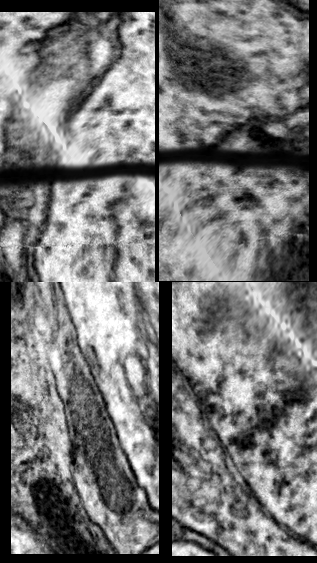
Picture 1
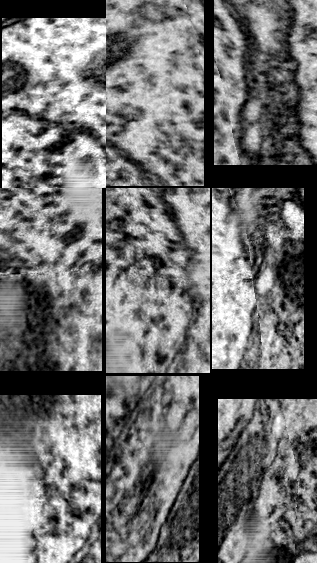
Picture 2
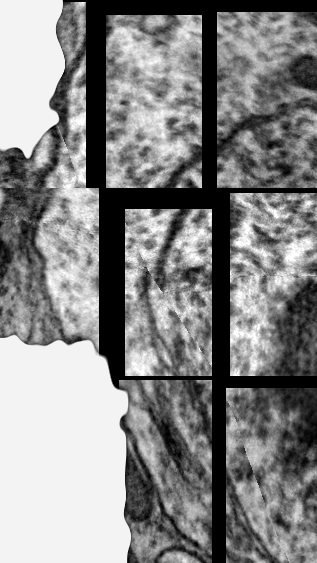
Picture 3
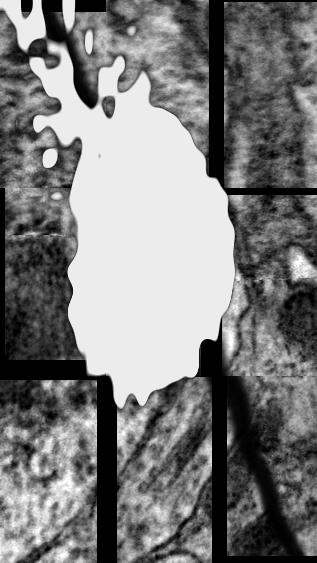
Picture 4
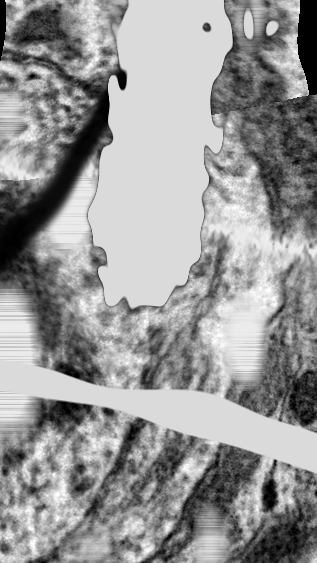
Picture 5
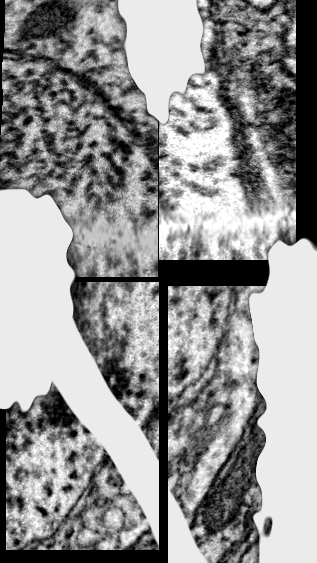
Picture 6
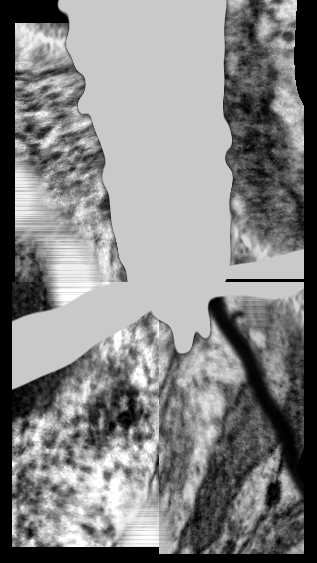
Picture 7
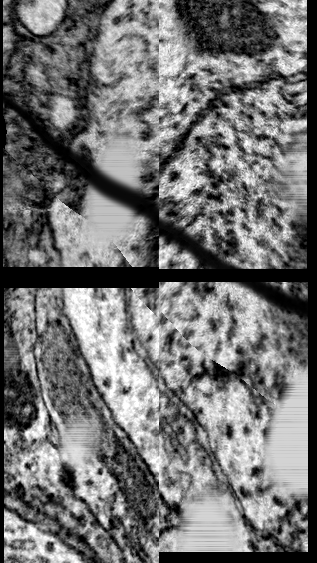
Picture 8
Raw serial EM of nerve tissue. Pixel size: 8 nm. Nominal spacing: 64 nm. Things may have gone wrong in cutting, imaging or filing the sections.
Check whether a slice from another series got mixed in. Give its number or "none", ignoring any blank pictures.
none

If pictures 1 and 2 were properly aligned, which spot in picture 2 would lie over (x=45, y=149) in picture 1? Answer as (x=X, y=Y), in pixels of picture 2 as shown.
(x=256, y=84)

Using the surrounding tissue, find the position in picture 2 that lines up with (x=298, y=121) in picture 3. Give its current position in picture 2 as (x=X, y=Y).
(x=27, y=127)

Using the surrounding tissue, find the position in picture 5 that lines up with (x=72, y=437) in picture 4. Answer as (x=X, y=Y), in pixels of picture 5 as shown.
(x=65, y=444)

